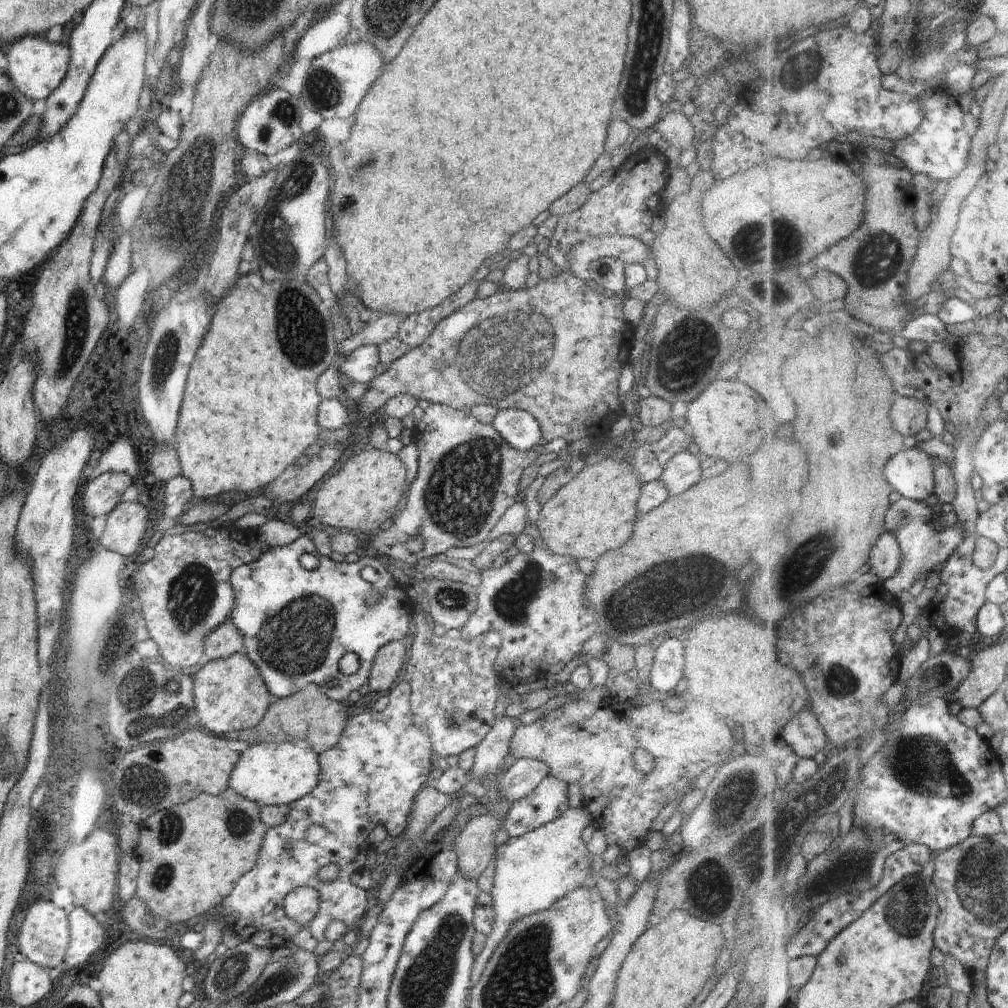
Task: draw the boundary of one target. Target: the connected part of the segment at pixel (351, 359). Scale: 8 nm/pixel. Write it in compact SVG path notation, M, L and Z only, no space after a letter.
M362 345L345 356L345 361L339 364L339 370L352 383L370 383L376 376L376 366L380 363L379 348L372 345Z

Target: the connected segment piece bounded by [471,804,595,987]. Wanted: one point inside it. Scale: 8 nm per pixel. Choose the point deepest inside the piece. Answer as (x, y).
(533, 870)

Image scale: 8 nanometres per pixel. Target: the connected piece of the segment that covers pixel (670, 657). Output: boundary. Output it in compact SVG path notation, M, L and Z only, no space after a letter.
M674 638L664 640L655 649L655 659L649 676L652 690L672 694L678 682L682 680L682 666L684 666L684 646Z

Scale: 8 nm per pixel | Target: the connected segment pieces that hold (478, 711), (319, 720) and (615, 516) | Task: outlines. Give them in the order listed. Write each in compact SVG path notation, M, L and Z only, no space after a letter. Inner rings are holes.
M416 604L412 621L415 622L416 633L412 648L408 651L410 660L406 664L404 681L411 689L408 706L414 716L414 726L422 728L422 732L428 732L435 757L459 756L465 750L475 749L488 735L494 720L498 717L495 710L498 701L495 668L501 647L501 634L498 631L490 631L466 641L451 639L446 635L438 636L426 624L425 609L419 609Z
M306 685L297 694L276 699L258 726L243 731L234 731L225 738L233 737L236 740L244 740L248 745L258 744L258 742L276 743L282 738L292 741L302 740L312 746L316 755L320 755L340 742L349 719L347 707L348 704L335 702L325 696L319 686Z
M616 452L607 454L605 458L594 465L586 465L570 482L567 482L556 494L541 506L537 528L543 539L542 544L554 554L573 559L597 559L618 546L624 546L632 536L632 526L638 516L636 502L640 498L641 484L635 477L631 461Z

